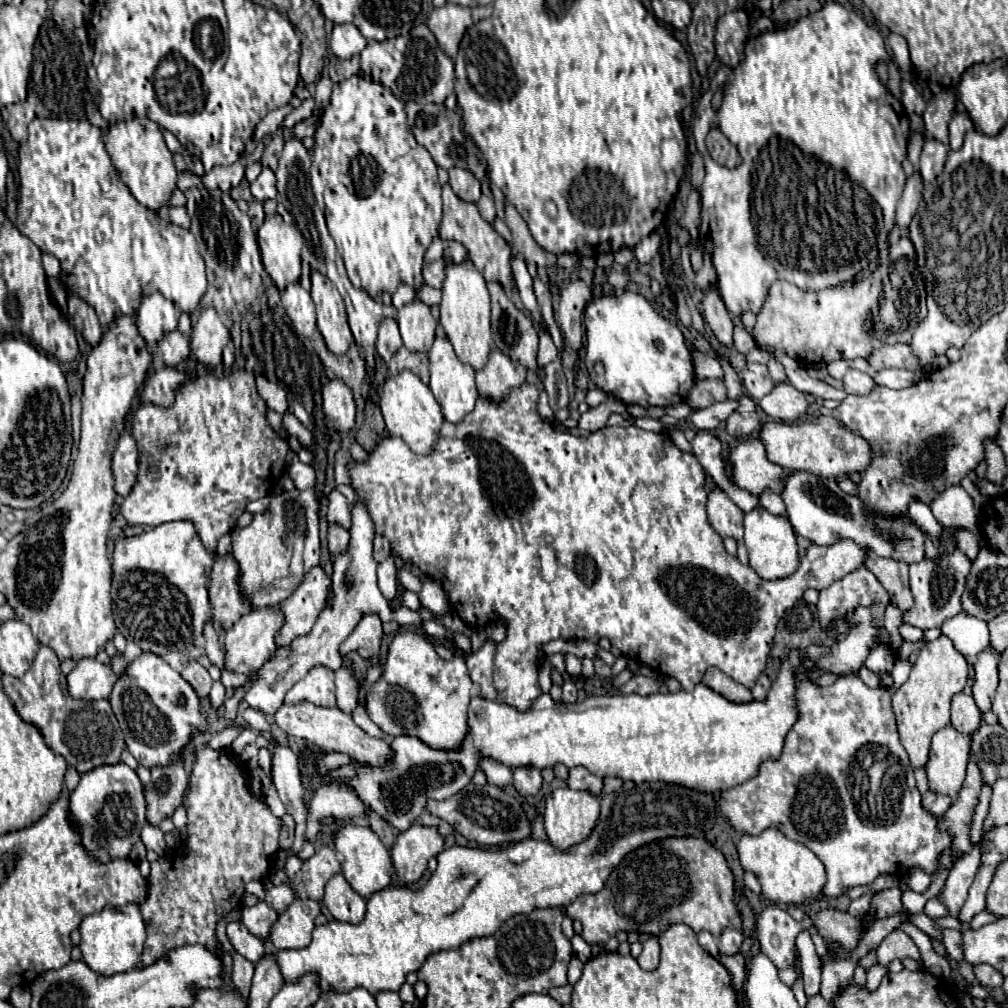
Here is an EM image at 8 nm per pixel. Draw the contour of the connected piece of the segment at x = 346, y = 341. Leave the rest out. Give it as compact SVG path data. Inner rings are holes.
M312 272L312 300L318 314L318 330L326 340L326 346L334 354L344 354L354 342L344 300L338 288L320 272Z

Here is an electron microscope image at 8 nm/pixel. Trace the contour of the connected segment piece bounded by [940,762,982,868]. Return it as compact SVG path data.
M970 762L968 772L966 772L966 780L962 784L956 804L952 804L952 808L948 808L948 812L944 812L944 816L940 820L940 828L948 828L948 832L952 832L952 836L954 836L952 848L948 852L944 852L940 868L952 868L952 854L954 852L958 852L962 856L974 848L968 840L968 834L970 834L972 814L978 804L980 788L982 788L980 770L976 764Z

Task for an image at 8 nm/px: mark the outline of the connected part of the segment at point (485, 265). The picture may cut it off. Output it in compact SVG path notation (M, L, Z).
M444 184L442 192L444 200L444 216L440 224L440 238L442 240L456 240L464 248L468 248L470 260L476 264L476 268L482 272L486 280L496 280L502 286L512 286L512 270L510 270L510 246L506 244L504 238L500 238L492 226L478 214L476 204L472 202L462 202L448 184Z

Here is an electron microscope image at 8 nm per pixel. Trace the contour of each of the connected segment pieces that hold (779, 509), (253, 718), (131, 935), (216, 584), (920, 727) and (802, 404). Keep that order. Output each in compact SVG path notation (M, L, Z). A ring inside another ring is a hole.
M764 492L760 496L760 504L774 516L786 516L784 502L780 500L780 494L776 494L776 492Z
M248 707L243 713L243 718L246 724L256 731L269 732L270 730L270 724L265 714L260 711Z
M136 904L126 906L108 906L98 914L90 914L80 924L80 952L84 962L102 976L114 976L120 972L134 970L140 964L144 940L146 940L146 926L140 916Z
M234 554L214 556L212 572L208 576L208 596L212 604L212 620L220 622L220 628L228 630L242 614L252 612L250 600L240 586L242 570Z
M940 636L926 642L912 666L908 682L892 694L892 708L898 722L900 742L910 756L910 764L924 766L928 762L928 750L932 736L950 724L950 700L954 694L962 692L968 682L968 660L956 650L948 636Z
M790 382L776 384L774 390L760 400L760 406L768 416L782 422L796 420L808 410L806 396L800 390L796 390Z

